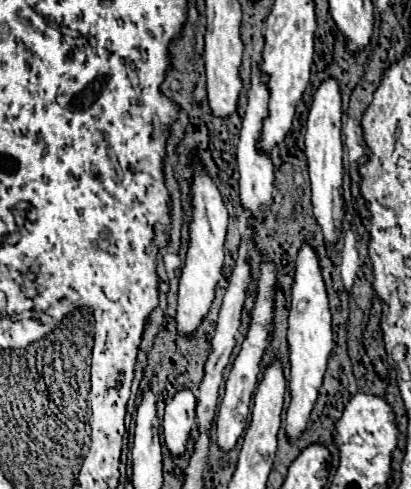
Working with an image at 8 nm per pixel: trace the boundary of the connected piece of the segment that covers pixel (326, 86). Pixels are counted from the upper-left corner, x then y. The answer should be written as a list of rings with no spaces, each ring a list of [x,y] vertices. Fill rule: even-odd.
[[[324,78],[312,96],[312,106],[306,122],[306,160],[310,168],[312,182],[312,206],[314,216],[322,228],[322,234],[328,244],[334,244],[340,234],[342,218],[344,218],[344,198],[342,198],[342,140],[340,140],[340,88],[336,78]]]

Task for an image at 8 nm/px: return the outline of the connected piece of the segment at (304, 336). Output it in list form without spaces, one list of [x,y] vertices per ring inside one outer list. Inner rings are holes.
[[[304,242],[296,258],[296,274],[292,284],[292,302],[288,314],[288,356],[290,356],[290,408],[286,414],[286,432],[290,440],[296,440],[308,422],[314,400],[318,398],[318,388],[322,386],[322,376],[326,372],[326,362],[332,352],[332,318],[328,308],[328,294],[320,270],[320,258],[310,242]]]

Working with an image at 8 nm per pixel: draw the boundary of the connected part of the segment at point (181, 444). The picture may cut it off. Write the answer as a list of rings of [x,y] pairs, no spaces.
[[[188,388],[176,392],[174,398],[166,404],[162,432],[166,446],[174,456],[180,456],[186,450],[186,442],[194,428],[194,404],[196,396]]]

